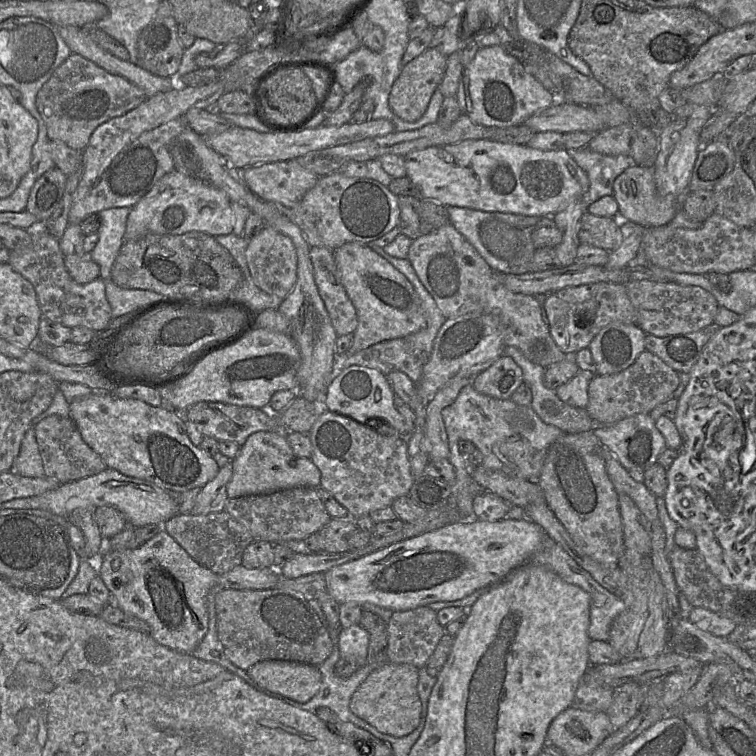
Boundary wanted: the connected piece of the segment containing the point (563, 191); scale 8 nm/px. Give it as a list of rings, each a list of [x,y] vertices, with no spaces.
[[[470,139],[455,144],[432,146],[408,153],[404,157],[407,176],[418,186],[421,198],[444,206],[457,206],[485,212],[502,212],[525,216],[550,216],[577,198],[584,198],[589,187],[587,174],[566,149],[539,150],[527,145]]]

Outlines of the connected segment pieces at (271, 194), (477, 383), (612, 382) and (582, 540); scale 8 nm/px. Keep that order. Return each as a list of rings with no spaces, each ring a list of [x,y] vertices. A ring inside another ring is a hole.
[[[296,159],[246,167],[241,174],[257,197],[281,209],[296,206],[320,178],[302,167]]]
[[[501,355],[471,380],[471,385],[477,392],[502,400],[509,399],[522,383],[521,368],[506,355]]]
[[[644,350],[627,369],[606,376],[595,375],[588,384],[586,411],[597,424],[610,425],[624,418],[649,414],[656,406],[673,398],[679,373],[655,354]]]
[[[594,430],[564,433],[546,455],[538,485],[545,502],[585,555],[607,567],[617,567],[624,551],[618,493],[606,471],[602,445]]]

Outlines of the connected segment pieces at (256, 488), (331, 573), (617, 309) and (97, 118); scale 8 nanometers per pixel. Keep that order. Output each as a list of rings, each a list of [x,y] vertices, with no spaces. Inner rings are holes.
[[[260,431],[251,434],[231,460],[232,476],[226,486],[228,498],[270,494],[295,487],[318,488],[321,472],[310,458],[294,453],[282,431]]]
[[[528,517],[450,523],[327,570],[324,573],[327,594],[339,604],[356,603],[362,607],[370,603],[393,612],[427,606],[433,602],[459,600],[480,588],[495,585],[515,568],[530,561],[544,536],[542,528]]]
[[[597,282],[568,286],[542,298],[550,335],[557,347],[567,356],[587,348],[599,331],[611,322],[636,324],[638,312],[631,303],[625,284]]]
[[[72,53],[40,88],[36,107],[50,140],[61,141],[70,148],[83,151],[100,124],[126,114],[147,98],[142,89],[127,79],[110,74],[92,61]]]

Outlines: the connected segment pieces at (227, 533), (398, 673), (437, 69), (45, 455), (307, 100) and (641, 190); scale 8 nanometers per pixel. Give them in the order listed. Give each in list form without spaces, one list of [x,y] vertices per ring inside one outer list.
[[[223,511],[207,515],[177,514],[166,521],[163,528],[193,560],[216,575],[241,565],[244,549],[254,542],[247,529]]]
[[[386,663],[374,669],[358,686],[350,701],[350,710],[379,732],[403,737],[420,724],[422,704],[418,695],[419,669],[410,664]]]
[[[427,48],[419,56],[403,66],[389,94],[389,106],[393,113],[407,122],[415,122],[425,113],[430,99],[440,85],[447,65],[447,56],[435,48]]]
[[[51,415],[36,424],[34,430],[46,477],[63,484],[96,475],[107,468],[101,457],[84,442],[71,418]]]
[[[293,66],[278,70],[263,82],[259,95],[265,116],[280,124],[302,122],[318,105],[311,80],[303,69]]]
[[[631,166],[625,169],[613,183],[613,194],[618,203],[618,218],[639,224],[643,227],[667,225],[680,208],[680,200],[675,196],[661,196],[654,182],[654,167]]]

